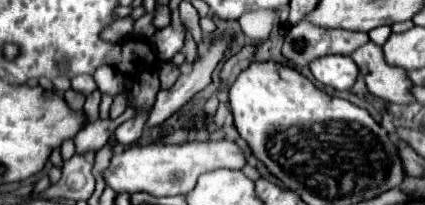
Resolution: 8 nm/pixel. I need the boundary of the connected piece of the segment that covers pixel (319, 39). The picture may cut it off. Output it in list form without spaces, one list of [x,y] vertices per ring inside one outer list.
[[[300,22],[284,36],[282,54],[296,66],[308,66],[314,58],[324,54],[352,54],[370,38],[366,32],[352,32],[342,28],[320,28],[310,22]]]

